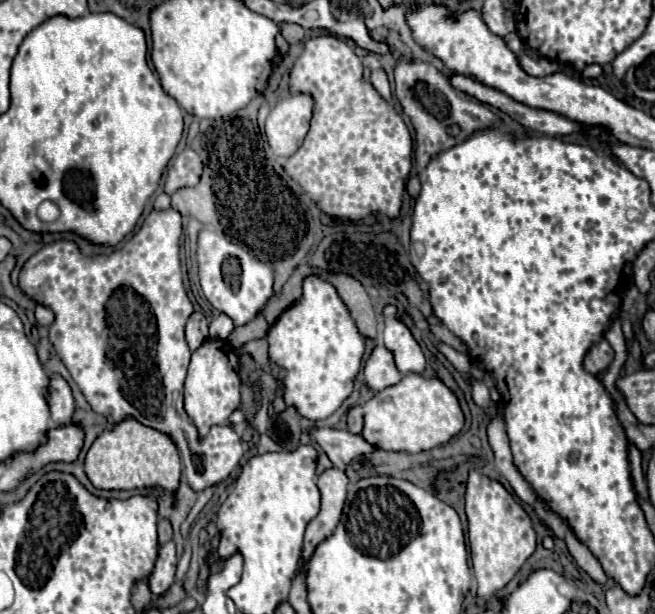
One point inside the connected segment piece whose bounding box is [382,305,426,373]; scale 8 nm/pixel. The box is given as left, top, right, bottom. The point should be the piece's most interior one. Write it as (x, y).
(409, 357)

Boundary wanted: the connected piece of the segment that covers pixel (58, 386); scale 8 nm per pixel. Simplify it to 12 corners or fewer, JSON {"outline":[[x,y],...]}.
{"outline":[[58,373],[50,375],[48,407],[54,425],[74,413],[72,391]]}

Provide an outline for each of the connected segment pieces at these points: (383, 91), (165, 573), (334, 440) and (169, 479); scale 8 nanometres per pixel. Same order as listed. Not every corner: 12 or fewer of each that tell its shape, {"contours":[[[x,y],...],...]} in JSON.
{"contours":[[[374,69],[370,77],[376,91],[392,101],[390,83],[386,71]],[[176,545],[160,549],[150,591],[160,597],[174,582]],[[314,429],[312,437],[338,469],[376,451],[362,435]],[[136,419],[102,431],[84,469],[98,489],[174,491],[178,449]]]}

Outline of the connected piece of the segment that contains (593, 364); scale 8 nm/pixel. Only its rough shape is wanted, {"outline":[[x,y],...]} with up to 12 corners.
{"outline":[[602,337],[588,349],[584,369],[598,375],[612,363],[614,351]]}

